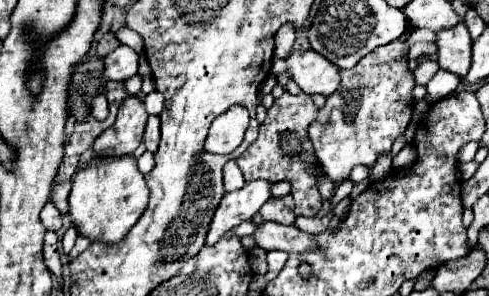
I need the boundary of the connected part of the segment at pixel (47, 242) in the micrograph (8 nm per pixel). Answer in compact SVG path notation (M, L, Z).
M47 231L44 236L43 258L45 265L53 275L61 275L61 257L59 257L59 239L55 233Z

